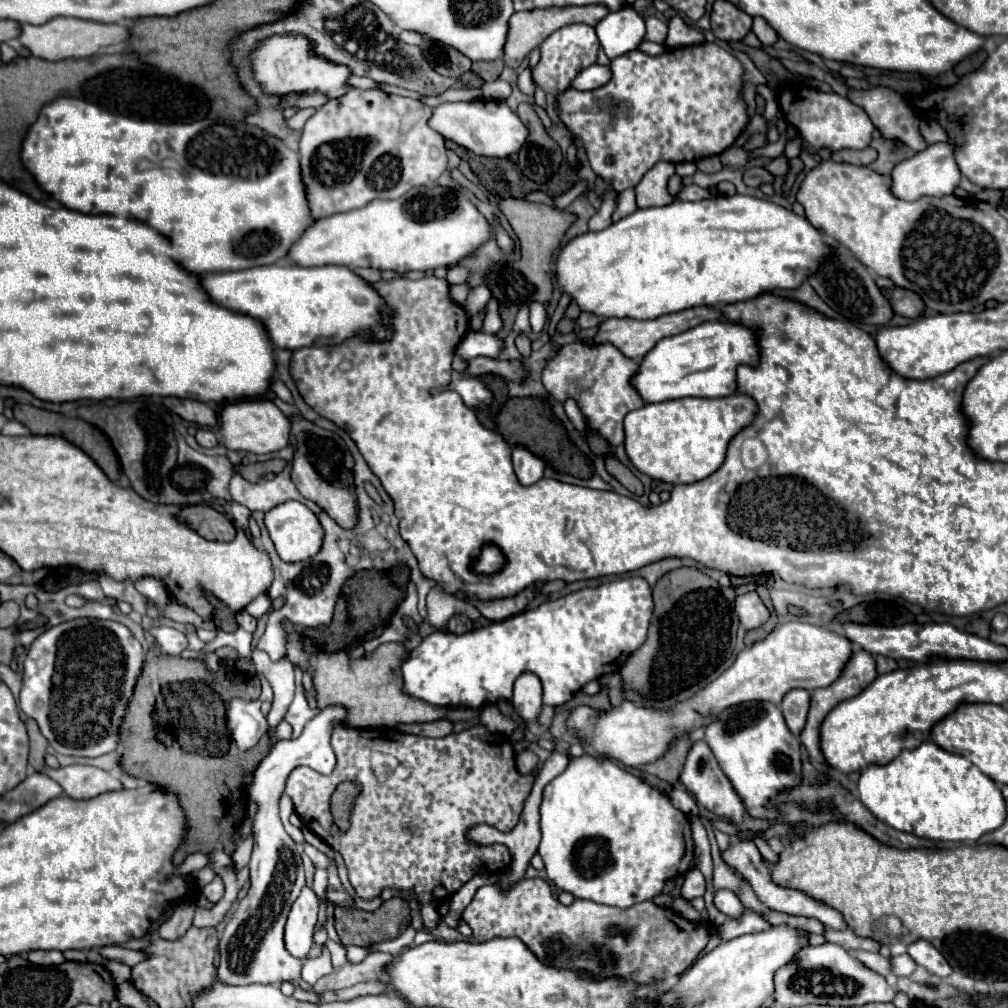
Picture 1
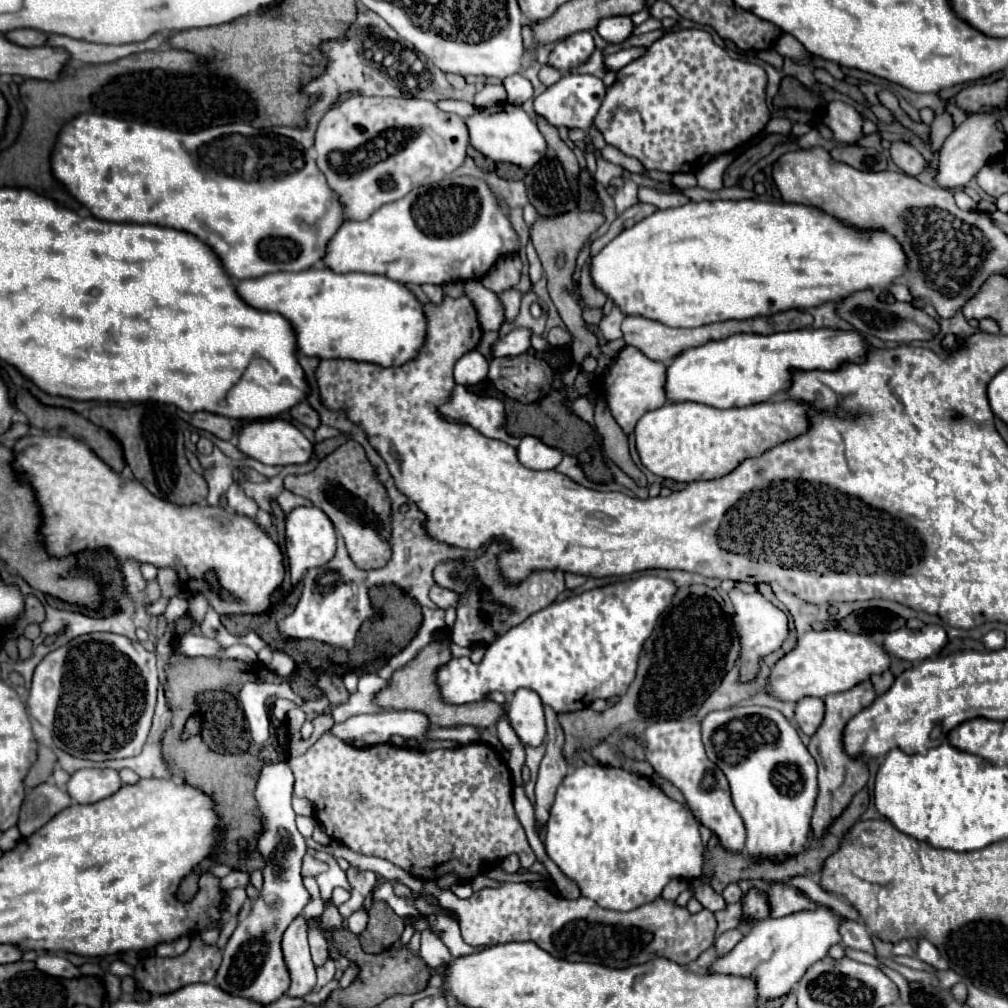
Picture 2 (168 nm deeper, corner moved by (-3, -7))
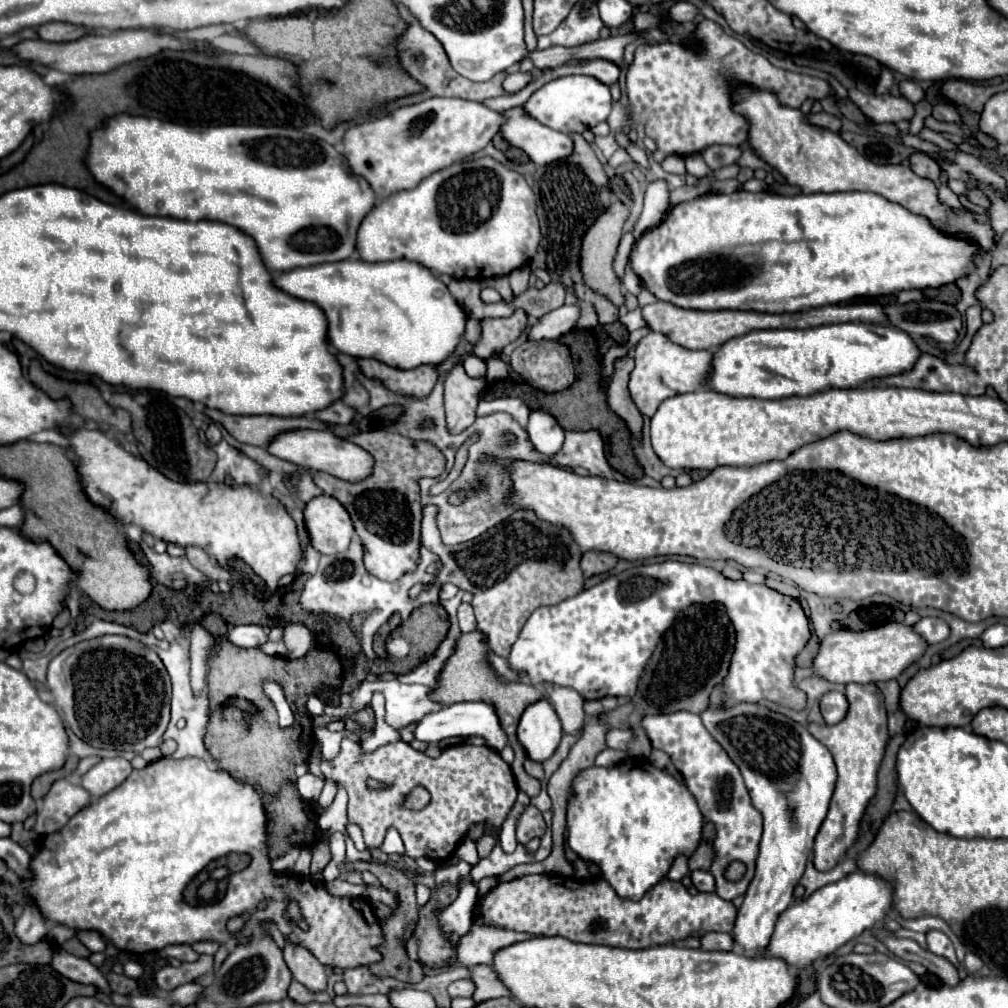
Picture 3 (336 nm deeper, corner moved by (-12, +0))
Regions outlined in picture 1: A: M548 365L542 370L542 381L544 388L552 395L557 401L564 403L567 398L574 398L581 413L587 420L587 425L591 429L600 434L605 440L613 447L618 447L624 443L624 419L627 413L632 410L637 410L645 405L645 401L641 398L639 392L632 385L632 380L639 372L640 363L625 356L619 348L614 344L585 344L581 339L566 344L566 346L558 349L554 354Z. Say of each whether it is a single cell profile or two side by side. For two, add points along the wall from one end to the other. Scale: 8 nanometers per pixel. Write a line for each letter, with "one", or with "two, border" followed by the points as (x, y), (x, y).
A: one

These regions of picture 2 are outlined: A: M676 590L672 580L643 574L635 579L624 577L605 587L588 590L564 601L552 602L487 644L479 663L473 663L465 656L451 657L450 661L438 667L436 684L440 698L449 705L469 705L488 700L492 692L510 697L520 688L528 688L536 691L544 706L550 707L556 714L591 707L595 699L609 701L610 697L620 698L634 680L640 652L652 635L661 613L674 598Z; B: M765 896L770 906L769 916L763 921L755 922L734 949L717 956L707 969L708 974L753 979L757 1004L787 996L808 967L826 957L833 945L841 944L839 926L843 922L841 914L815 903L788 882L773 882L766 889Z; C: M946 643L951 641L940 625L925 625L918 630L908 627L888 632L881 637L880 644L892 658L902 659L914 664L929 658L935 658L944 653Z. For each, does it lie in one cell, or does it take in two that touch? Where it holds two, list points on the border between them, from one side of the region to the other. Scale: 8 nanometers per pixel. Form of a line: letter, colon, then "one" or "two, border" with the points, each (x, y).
A: one
B: two, border (819, 905), (813, 909), (798, 910), (783, 916), (769, 916)
C: one

